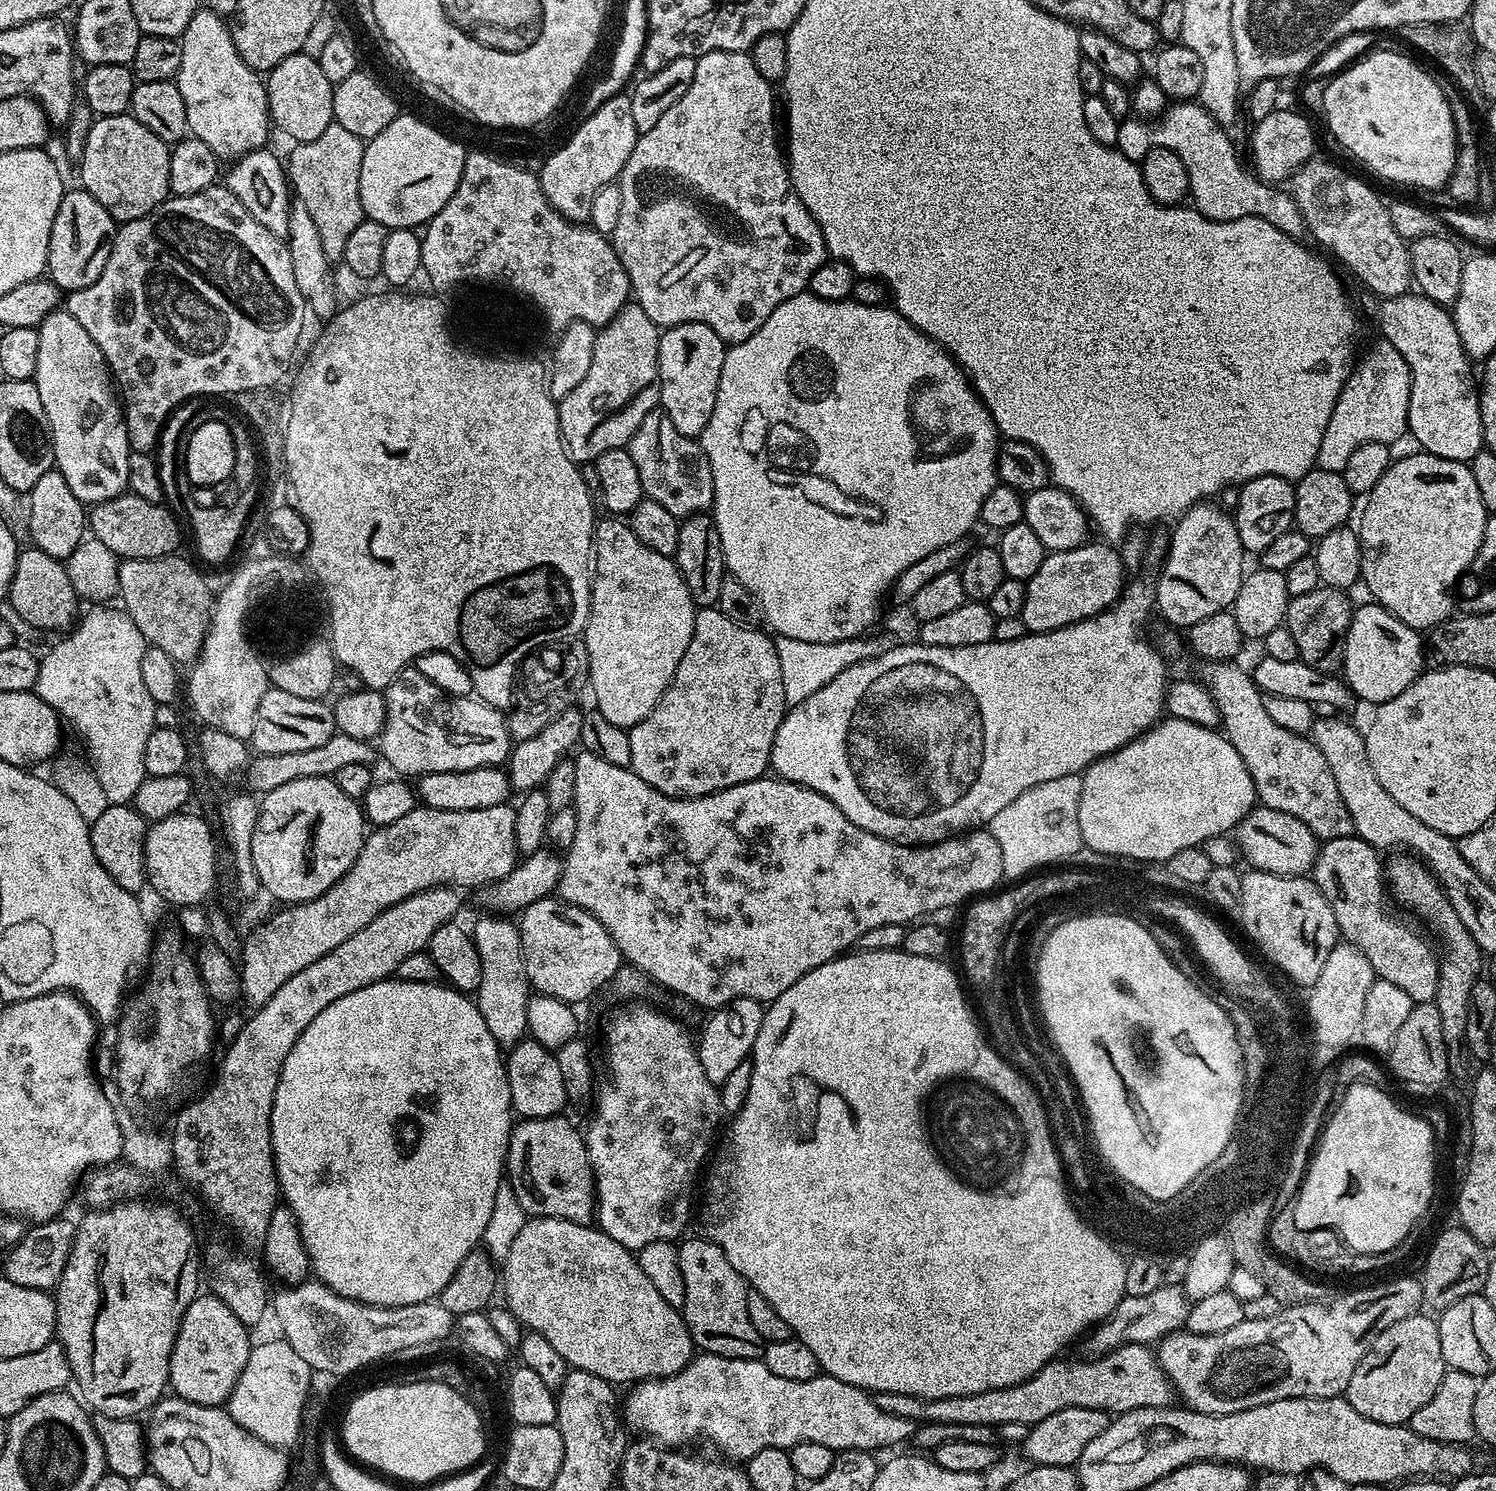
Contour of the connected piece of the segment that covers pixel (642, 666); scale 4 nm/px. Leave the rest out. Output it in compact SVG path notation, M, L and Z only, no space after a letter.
M601 519L597 523L594 533L592 609L588 615L588 621L584 627L582 639L586 646L586 654L588 655L590 693L592 692L593 698L596 699L596 704L594 704L595 711L600 712L602 718L607 718L609 722L614 722L614 726L627 730L633 728L638 722L642 722L642 718L646 718L646 714L650 714L650 710L654 710L654 706L658 706L662 694L672 684L674 674L678 670L678 662L682 662L682 654L686 654L686 646L690 646L690 638L694 634L694 622L696 621L698 606L692 600L690 590L680 573L680 567L677 566L673 557L658 554L658 550L650 550L650 546L642 546L642 542L638 542L638 538L634 538L634 534L628 529L628 525L623 519L608 519L612 520Z

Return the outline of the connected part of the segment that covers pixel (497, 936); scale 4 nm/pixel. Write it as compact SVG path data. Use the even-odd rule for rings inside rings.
M488 914L476 925L471 925L472 940L476 943L478 958L482 958L482 982L476 987L474 1003L486 1018L490 1034L499 1042L501 1049L511 1050L525 1039L528 1031L526 1010L530 985L526 974L526 962L522 958L522 938L515 919L504 914Z

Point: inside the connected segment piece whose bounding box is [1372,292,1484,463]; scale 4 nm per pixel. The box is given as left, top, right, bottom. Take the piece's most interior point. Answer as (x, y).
(1444, 416)

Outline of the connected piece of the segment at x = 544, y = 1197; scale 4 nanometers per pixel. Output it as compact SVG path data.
M561 1114L546 1118L521 1119L513 1127L508 1143L506 1180L511 1184L522 1210L529 1217L553 1216L579 1224L592 1224L596 1215L596 1183L592 1177L592 1167L588 1161L588 1151L581 1129L576 1129L566 1117L567 1115Z

